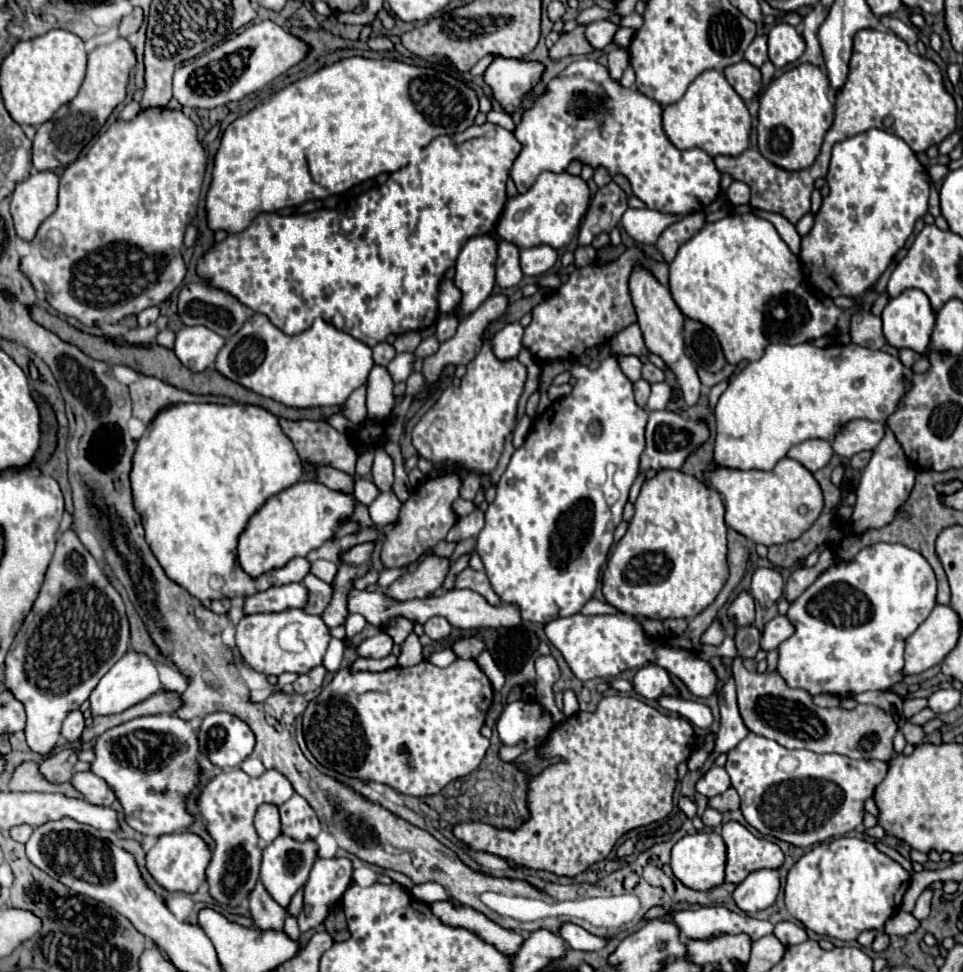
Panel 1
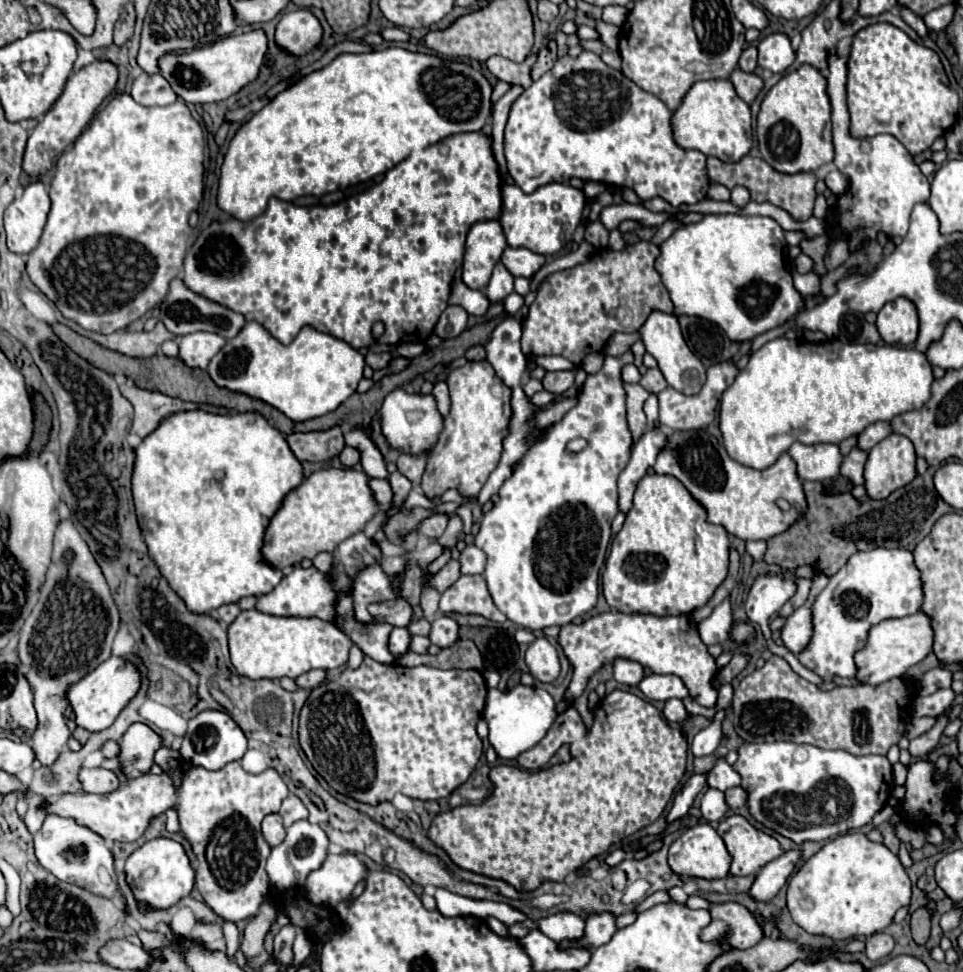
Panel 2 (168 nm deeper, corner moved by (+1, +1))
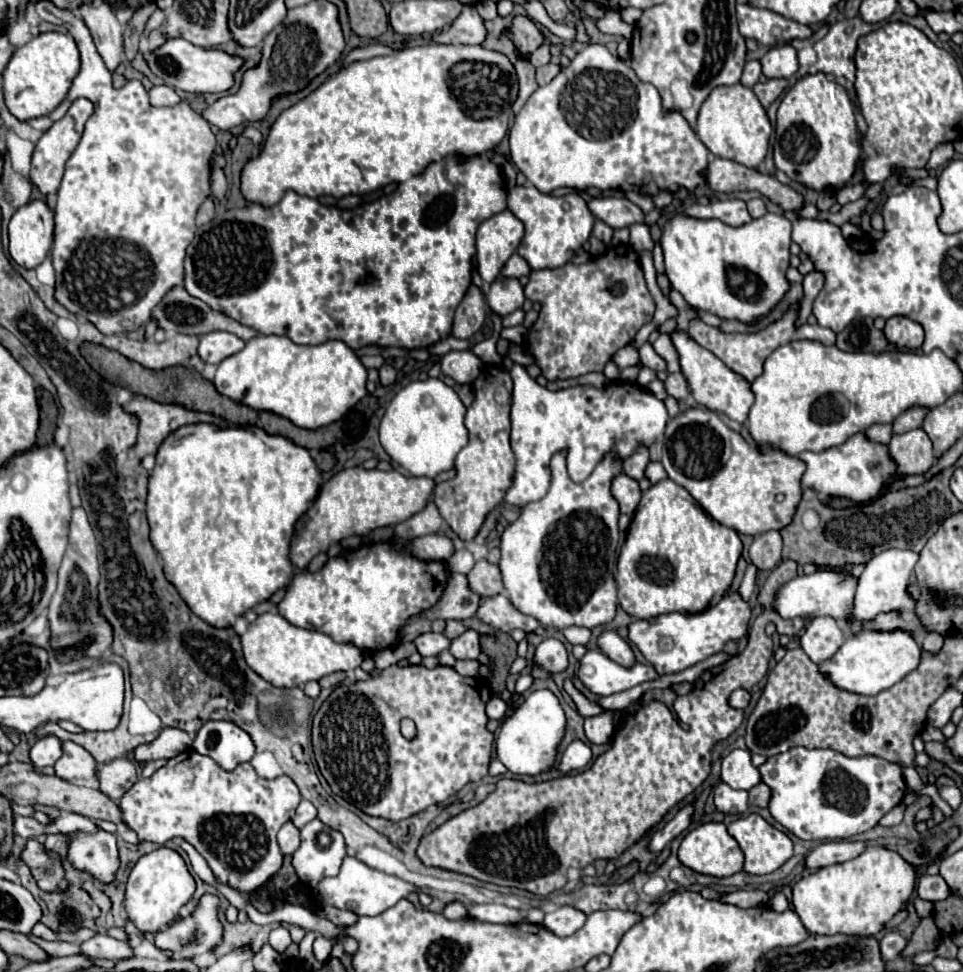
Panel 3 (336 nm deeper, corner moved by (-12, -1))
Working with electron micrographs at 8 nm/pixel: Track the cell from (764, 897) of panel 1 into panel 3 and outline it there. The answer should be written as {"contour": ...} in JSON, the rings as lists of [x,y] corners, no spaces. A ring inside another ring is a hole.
{"contour":[[[825,842],[825,844],[819,844],[805,856],[805,868],[817,870],[823,866],[851,860],[851,858],[855,858],[855,854],[861,854],[865,850],[865,846],[867,846],[867,842]]]}

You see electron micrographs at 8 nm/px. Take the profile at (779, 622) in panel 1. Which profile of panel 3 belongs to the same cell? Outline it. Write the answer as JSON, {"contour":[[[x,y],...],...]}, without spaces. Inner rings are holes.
{"contour":[[[831,616],[813,618],[801,636],[803,652],[817,664],[829,660],[845,642],[845,634]]]}

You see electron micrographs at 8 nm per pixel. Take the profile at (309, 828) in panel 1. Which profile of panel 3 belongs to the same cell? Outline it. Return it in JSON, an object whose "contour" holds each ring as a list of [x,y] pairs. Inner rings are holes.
{"contour":[[[305,800],[305,804],[299,804],[297,806],[297,814],[295,814],[295,818],[293,818],[293,824],[297,826],[297,828],[303,828],[307,822],[311,822],[313,818],[317,818],[317,810],[315,810],[315,806],[309,802],[309,800]]]}

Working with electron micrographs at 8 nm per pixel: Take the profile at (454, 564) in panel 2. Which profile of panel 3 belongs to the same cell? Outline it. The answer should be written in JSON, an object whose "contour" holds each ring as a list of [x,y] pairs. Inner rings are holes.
{"contour":[[[479,560],[467,574],[467,580],[469,580],[471,592],[479,596],[491,596],[491,594],[503,592],[499,568],[495,564],[489,564],[487,560]]]}

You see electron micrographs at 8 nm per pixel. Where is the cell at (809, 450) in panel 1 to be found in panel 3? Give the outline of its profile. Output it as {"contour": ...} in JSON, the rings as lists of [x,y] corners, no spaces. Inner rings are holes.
{"contour":[[[855,434],[845,444],[823,452],[801,452],[799,458],[807,464],[801,480],[805,488],[811,488],[817,494],[825,496],[845,496],[853,502],[871,502],[871,498],[877,498],[887,482],[891,482],[897,474],[897,466],[889,458],[887,446],[867,440],[865,434]]]}

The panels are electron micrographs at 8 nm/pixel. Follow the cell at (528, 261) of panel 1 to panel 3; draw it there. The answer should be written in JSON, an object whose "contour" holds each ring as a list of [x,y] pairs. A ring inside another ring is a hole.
{"contour":[[[513,254],[513,256],[505,262],[505,266],[503,266],[503,270],[501,270],[501,274],[503,274],[503,276],[509,276],[509,278],[521,278],[521,276],[527,276],[529,272],[531,272],[529,262],[527,262],[525,258],[521,258],[519,254]]]}

